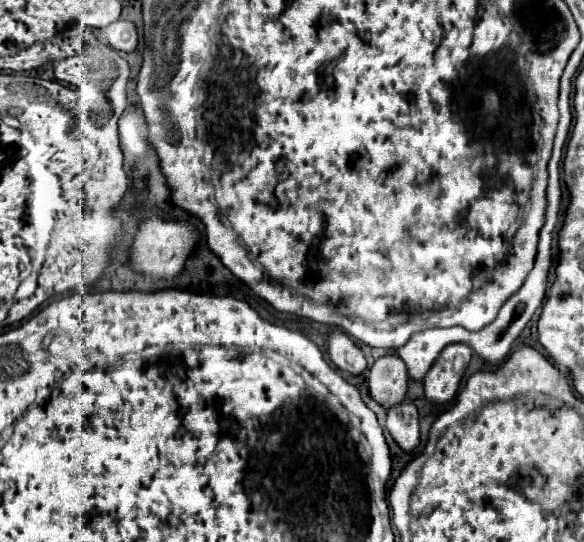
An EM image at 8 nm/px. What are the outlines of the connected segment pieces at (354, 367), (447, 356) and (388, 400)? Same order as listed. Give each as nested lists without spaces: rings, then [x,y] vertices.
[[[338,328],[330,330],[328,352],[330,352],[330,360],[338,370],[344,370],[350,374],[362,374],[366,370],[366,358],[362,350],[352,342],[348,334],[344,334]]]
[[[448,344],[424,376],[426,398],[438,404],[450,402],[460,388],[470,356],[472,348],[468,344]]]
[[[386,354],[374,362],[368,376],[370,394],[384,408],[390,408],[402,400],[406,400],[408,388],[408,372],[404,360],[396,354]]]

